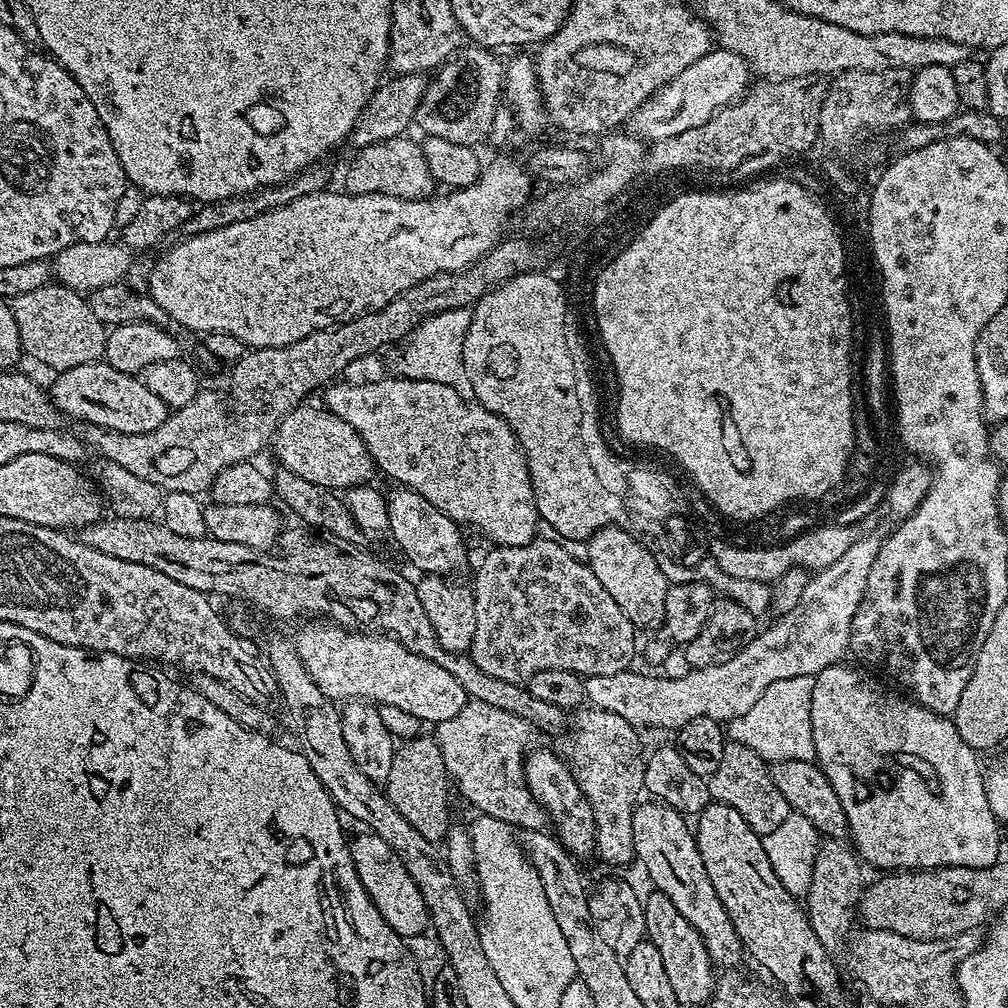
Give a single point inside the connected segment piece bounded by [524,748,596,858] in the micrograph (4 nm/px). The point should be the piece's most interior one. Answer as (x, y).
(550, 781)

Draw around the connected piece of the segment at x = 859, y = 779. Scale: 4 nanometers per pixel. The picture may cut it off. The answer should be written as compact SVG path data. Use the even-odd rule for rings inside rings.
M848 662L830 665L814 678L814 694L812 695L812 733L816 747L816 760L820 768L830 778L834 790L838 794L838 802L842 802L842 810L846 810L850 840L858 849L858 856L865 865L877 864L880 870L917 870L940 867L990 867L1001 859L1000 828L996 815L990 810L985 773L980 773L980 764L976 761L977 749L970 747L958 734L955 723L949 717L940 716L923 708L915 700L899 691L891 692L887 683L879 684L877 677L871 671L851 668Z

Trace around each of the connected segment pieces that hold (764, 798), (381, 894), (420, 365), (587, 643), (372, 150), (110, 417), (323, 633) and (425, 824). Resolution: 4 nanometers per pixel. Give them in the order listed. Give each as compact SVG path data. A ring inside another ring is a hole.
M732 740L725 743L718 770L707 777L708 795L717 804L725 804L738 814L742 814L746 826L754 830L762 838L774 832L793 814L792 807L782 798L778 786L774 786L774 778L769 761L763 760L750 746L742 746L742 742Z
M371 834L351 837L350 851L356 873L366 894L372 899L374 906L378 906L378 914L382 914L382 918L386 918L390 927L399 936L405 938L420 936L424 931L427 933L430 923L426 902L422 900L422 894L418 890L414 878L410 878L406 866L402 866L398 854L394 854L394 850L390 846L386 846L386 842L382 842L382 838Z
M455 308L442 314L428 316L413 329L402 354L401 372L407 379L442 382L456 389L464 399L473 399L473 387L466 375L466 366L462 362L462 345L472 320L472 308Z
M537 538L522 546L502 544L489 547L489 552L485 554L484 561L481 562L480 569L476 572L476 588L474 587L474 638L470 649L474 666L478 666L478 670L482 670L482 674L491 674L493 678L500 678L502 682L511 684L524 684L531 676L542 670L570 670L577 672L581 678L629 671L633 667L632 659L636 656L637 628L632 625L630 618L626 618L626 614L622 614L618 602L614 602L614 598L610 598L610 594L606 594L602 582L598 582L598 578L594 578L587 563L583 560L575 560L559 539L551 539Z
M407 135L395 136L382 142L368 144L359 149L348 164L343 191L350 196L386 194L407 200L426 200L437 191L438 185L426 162L426 154L419 143L408 140Z
M106 362L66 369L55 377L50 387L52 404L69 421L102 426L106 430L118 430L122 434L146 434L158 430L170 414L169 406L144 384L140 376L122 374Z
M312 622L297 634L294 647L310 678L329 700L375 702L385 709L397 708L416 720L429 720L429 725L435 726L454 718L470 699L450 670L442 670L430 658L411 652L391 636L349 630L331 622Z
M435 735L416 736L397 747L386 785L388 797L394 802L394 810L398 810L398 814L402 814L422 838L434 845L447 840L448 830L454 824L452 812L448 809L448 784L450 788L446 762L442 762L442 750Z

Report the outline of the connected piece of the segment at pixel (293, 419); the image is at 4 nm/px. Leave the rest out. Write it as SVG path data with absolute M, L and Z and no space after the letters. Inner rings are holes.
M301 406L280 420L274 433L276 456L283 467L308 482L333 490L349 490L372 480L372 455L359 434L342 418L323 407Z

